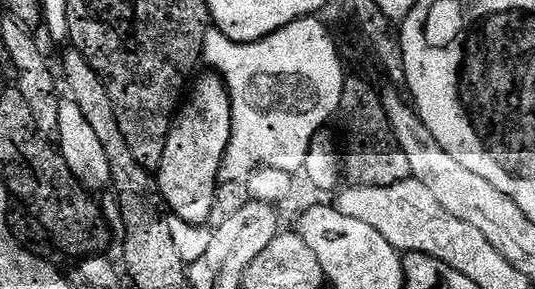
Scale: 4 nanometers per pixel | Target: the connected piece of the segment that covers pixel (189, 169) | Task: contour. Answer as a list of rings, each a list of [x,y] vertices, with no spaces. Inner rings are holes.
[[[208,71],[205,77],[199,77],[195,78],[194,84],[175,118],[158,170],[158,184],[160,192],[164,194],[165,206],[177,218],[192,225],[204,225],[211,222],[210,219],[212,215],[214,216],[220,164],[232,134],[232,96],[228,94],[228,87],[225,85],[223,77],[215,71]]]

